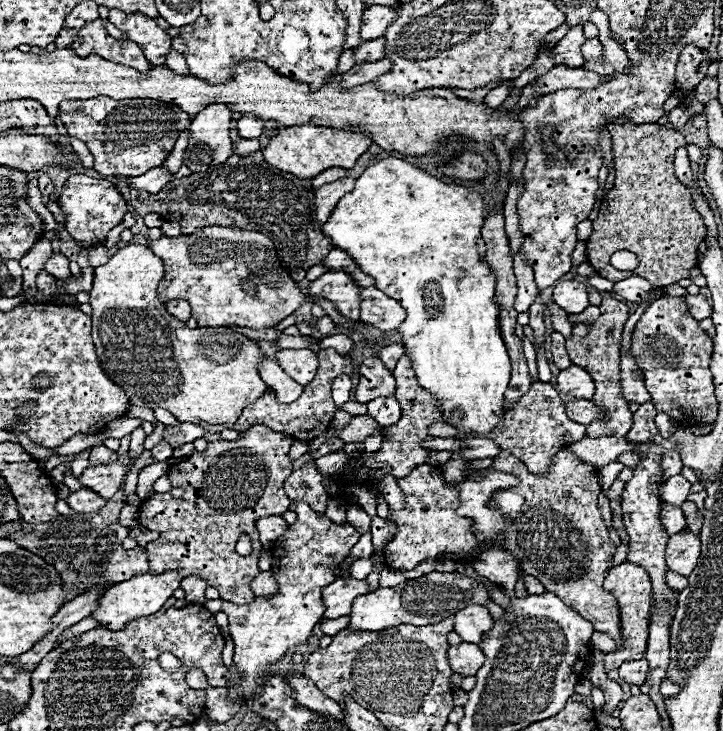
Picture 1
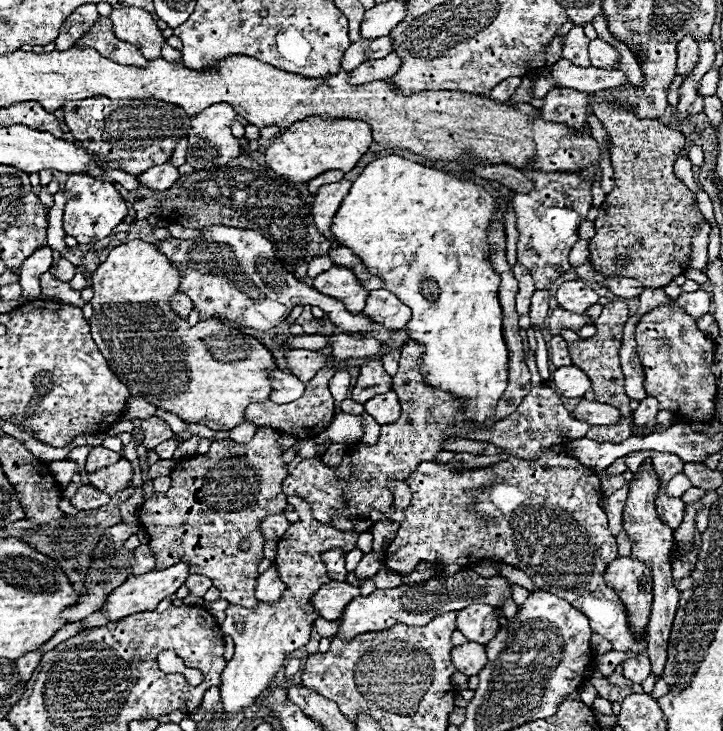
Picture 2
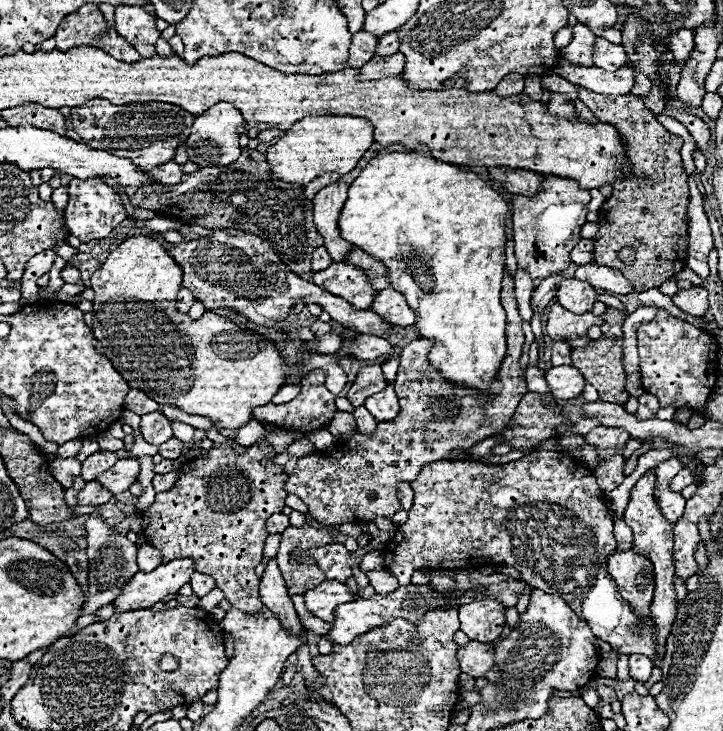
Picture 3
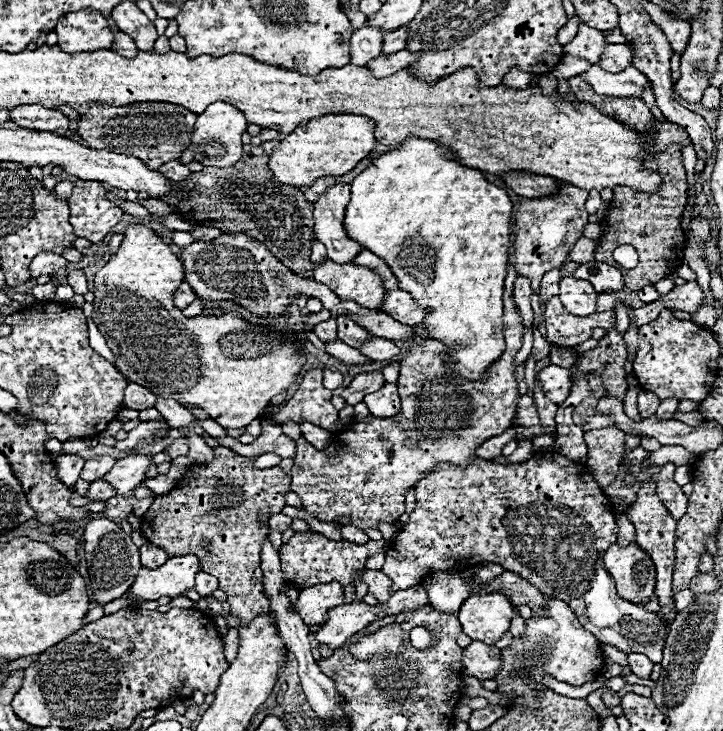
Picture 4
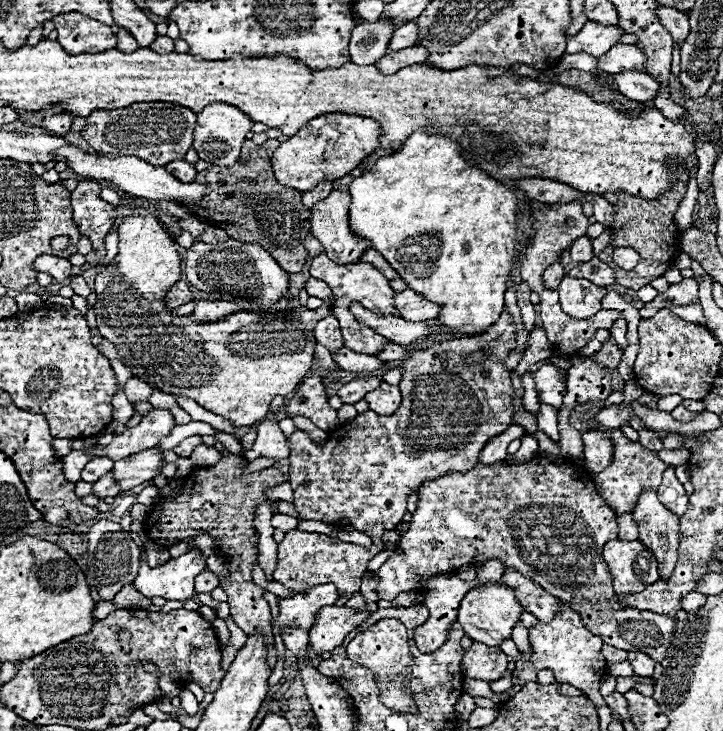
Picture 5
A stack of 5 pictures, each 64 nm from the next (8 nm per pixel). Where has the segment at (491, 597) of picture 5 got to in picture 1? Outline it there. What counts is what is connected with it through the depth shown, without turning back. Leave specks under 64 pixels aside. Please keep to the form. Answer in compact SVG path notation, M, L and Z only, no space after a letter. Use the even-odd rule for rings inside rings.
M480 604L466 606L464 610L454 614L454 632L458 632L464 642L480 644L486 638L486 634L490 632L492 624L494 624L494 620L492 620L488 608L480 606Z

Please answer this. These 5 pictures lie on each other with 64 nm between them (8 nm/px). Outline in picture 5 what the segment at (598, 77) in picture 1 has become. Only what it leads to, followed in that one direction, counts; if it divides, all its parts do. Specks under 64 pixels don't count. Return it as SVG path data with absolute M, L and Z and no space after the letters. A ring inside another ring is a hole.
M636 72L612 76L612 86L616 90L620 90L620 94L624 94L636 102L654 100L656 94L660 92L658 80L654 80L650 74L636 74Z

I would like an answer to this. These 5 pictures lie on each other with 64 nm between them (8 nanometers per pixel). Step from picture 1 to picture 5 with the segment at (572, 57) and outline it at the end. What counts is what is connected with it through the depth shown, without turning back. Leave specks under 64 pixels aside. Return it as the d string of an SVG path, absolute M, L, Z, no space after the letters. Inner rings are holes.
M588 20L578 34L568 38L566 54L588 52L598 58L600 54L604 54L604 50L608 50L608 46L614 46L616 42L620 42L624 34L626 32L620 26L600 26Z

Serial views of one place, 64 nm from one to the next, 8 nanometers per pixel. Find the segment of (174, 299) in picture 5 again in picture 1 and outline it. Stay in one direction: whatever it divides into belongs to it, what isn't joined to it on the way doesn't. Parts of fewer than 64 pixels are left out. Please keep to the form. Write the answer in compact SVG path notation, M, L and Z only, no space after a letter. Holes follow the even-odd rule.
M170 300L170 302L166 302L166 308L172 316L176 316L184 322L190 318L190 304L186 300Z

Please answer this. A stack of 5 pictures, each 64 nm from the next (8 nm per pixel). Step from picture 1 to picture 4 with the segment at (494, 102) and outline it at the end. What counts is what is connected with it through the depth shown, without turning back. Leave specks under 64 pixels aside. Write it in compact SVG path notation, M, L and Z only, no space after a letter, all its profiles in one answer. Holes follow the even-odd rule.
M512 68L506 76L504 76L504 86L512 86L516 90L522 90L524 86L528 86L532 82L534 74L530 72L524 72L524 70L518 70L518 68Z

